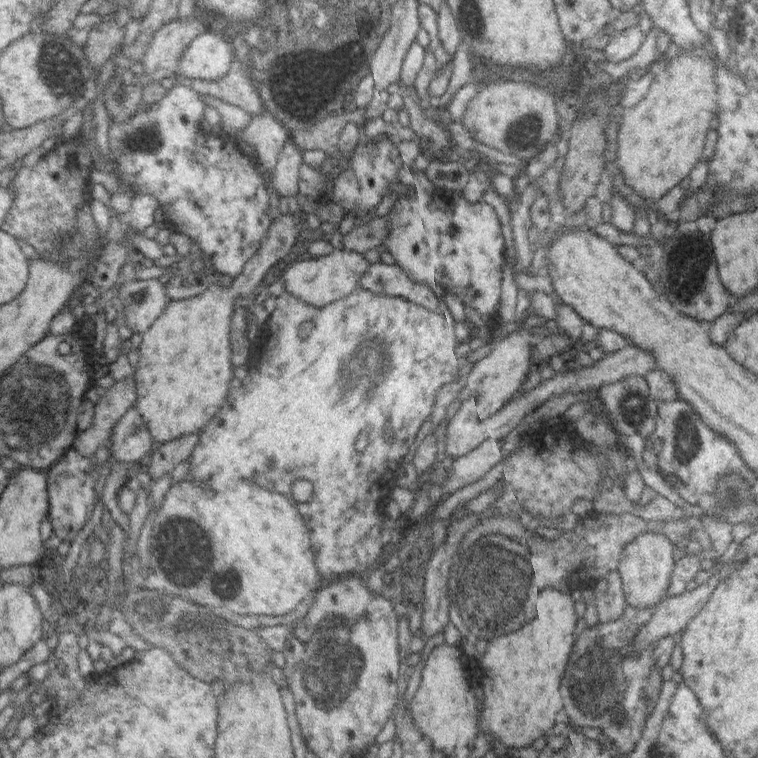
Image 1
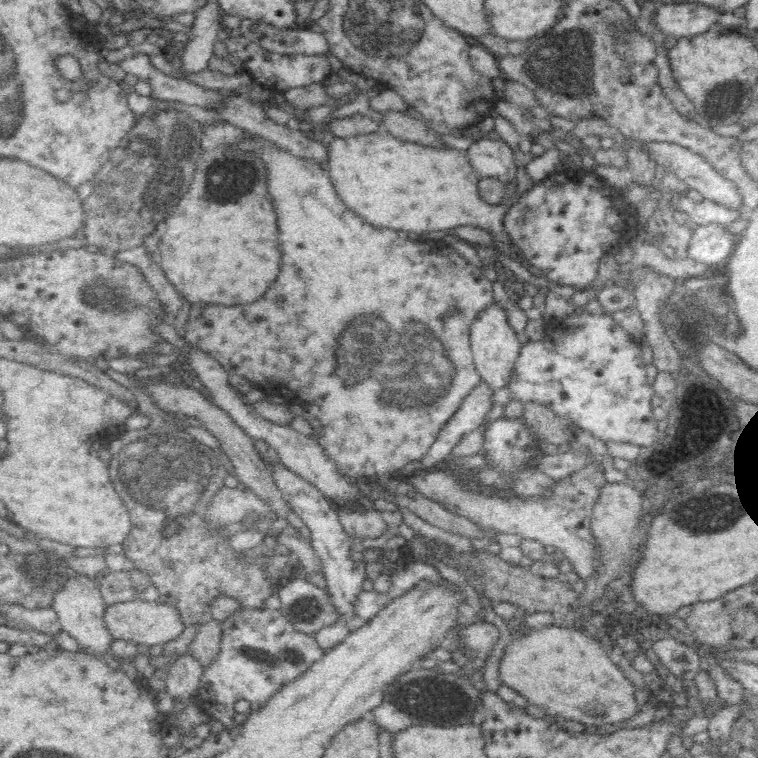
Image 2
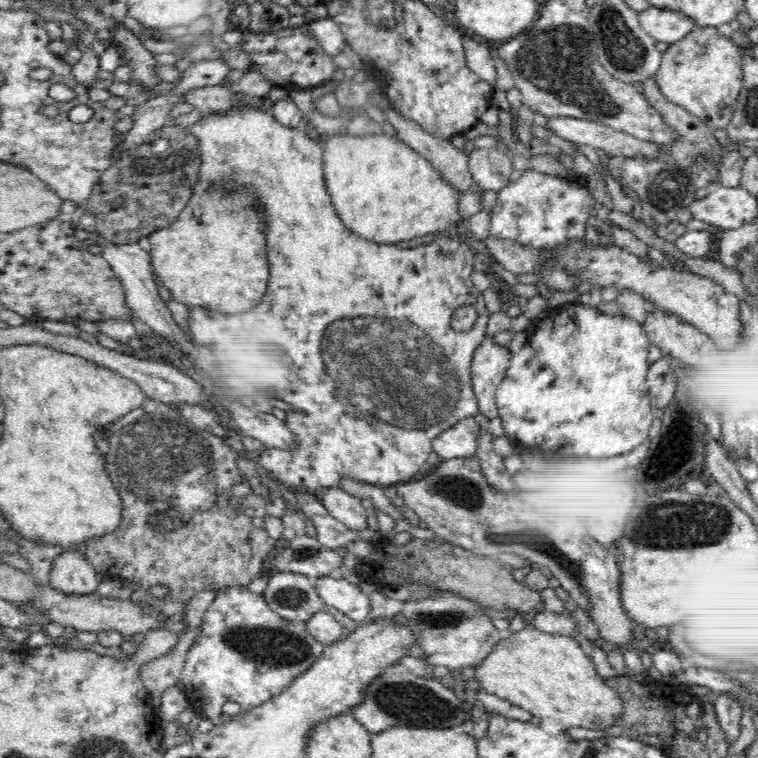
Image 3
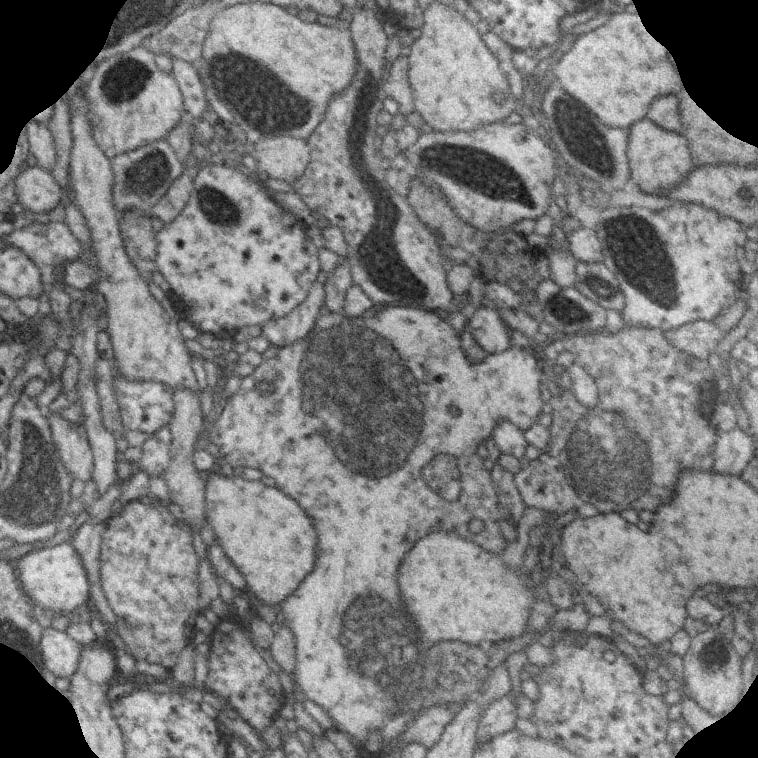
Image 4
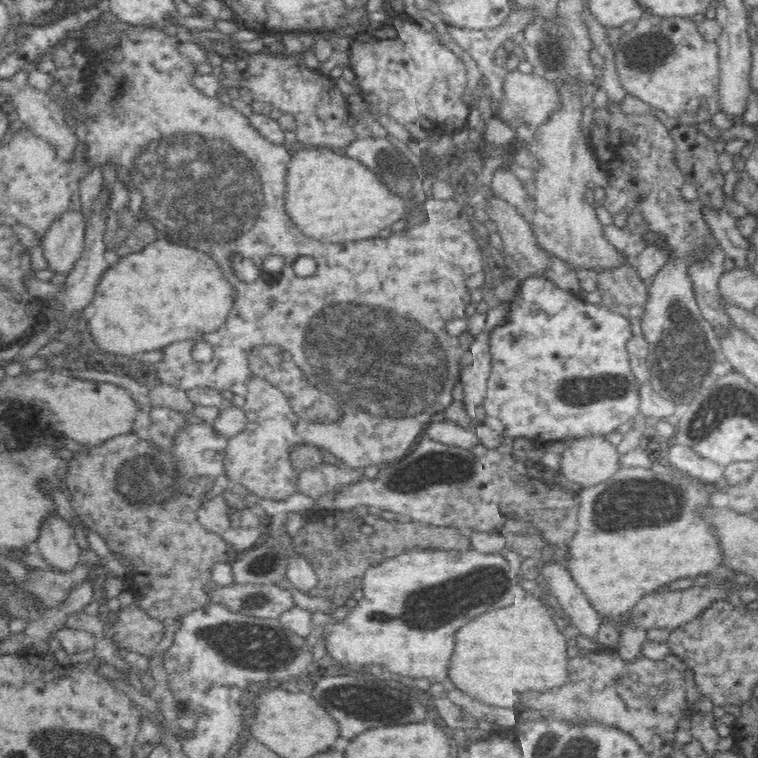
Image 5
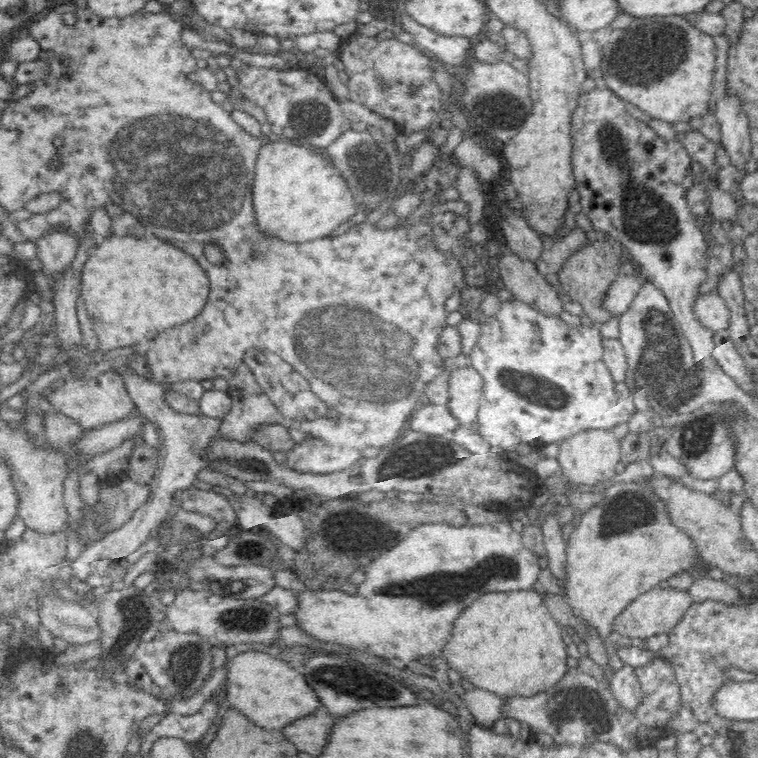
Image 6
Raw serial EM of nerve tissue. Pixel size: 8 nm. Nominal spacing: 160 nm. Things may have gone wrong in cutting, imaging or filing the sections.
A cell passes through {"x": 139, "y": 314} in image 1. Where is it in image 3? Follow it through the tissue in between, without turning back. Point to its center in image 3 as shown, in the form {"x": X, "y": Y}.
{"x": 492, "y": 170}

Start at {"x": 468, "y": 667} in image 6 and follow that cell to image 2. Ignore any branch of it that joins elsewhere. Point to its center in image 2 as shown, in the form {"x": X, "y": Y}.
{"x": 557, "y": 668}

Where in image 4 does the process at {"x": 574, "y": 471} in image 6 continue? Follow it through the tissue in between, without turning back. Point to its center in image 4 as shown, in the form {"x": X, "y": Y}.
{"x": 285, "y": 158}

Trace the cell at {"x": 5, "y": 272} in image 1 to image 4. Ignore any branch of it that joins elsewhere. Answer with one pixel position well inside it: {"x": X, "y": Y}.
{"x": 55, "y": 575}

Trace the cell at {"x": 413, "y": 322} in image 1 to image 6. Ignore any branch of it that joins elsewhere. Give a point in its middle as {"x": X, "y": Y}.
{"x": 131, "y": 132}

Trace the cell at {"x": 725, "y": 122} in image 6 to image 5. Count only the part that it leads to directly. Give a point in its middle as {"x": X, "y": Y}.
{"x": 734, "y": 45}

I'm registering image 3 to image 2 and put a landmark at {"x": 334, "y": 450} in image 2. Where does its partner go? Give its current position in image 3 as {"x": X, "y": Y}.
{"x": 338, "y": 455}

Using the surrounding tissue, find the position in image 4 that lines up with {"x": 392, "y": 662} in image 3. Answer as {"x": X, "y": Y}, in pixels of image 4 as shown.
{"x": 555, "y": 162}

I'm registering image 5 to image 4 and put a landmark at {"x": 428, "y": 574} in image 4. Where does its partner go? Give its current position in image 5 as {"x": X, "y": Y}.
{"x": 215, "y": 275}

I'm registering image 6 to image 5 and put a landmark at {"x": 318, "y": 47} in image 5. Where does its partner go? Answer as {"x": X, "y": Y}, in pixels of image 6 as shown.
{"x": 302, "y": 38}

